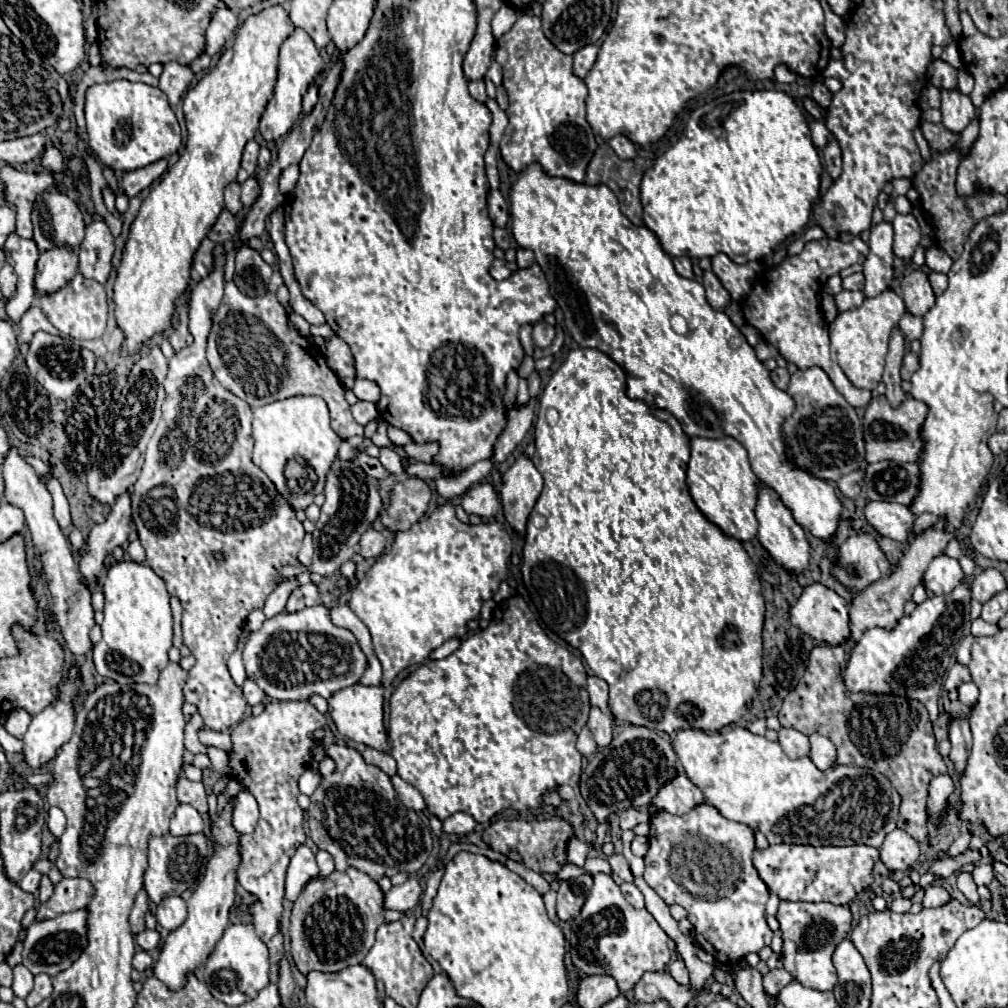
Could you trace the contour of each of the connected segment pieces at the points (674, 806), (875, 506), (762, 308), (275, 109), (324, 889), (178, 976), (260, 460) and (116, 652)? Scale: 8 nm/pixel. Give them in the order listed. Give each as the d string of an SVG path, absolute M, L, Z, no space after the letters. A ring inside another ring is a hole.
M680 771L680 775L666 783L658 795L652 801L658 809L670 811L672 815L684 815L688 811L692 811L696 805L704 803L704 793L692 785L692 781L686 777L686 773Z
M870 501L864 507L868 523L882 535L906 543L912 537L916 515L910 507L890 501Z
M854 237L852 241L838 241L838 239L810 241L804 245L800 255L786 257L780 265L764 271L742 305L746 323L756 327L762 333L762 337L768 343L772 343L788 363L794 363L798 369L810 369L814 365L822 367L832 379L834 387L844 395L844 399L852 407L866 407L872 395L870 391L856 389L848 381L840 365L830 359L828 329L818 305L818 291L820 291L820 279L838 275L842 269L854 263L864 263L868 251L870 251L868 243L864 243L860 237Z
M294 29L294 33L280 47L280 65L278 65L278 83L274 89L274 97L266 105L266 111L260 119L260 133L266 141L278 141L284 137L292 125L302 115L302 97L312 81L318 79L322 71L322 57L314 45L314 41L302 29Z
M356 867L312 879L294 901L290 915L290 953L296 967L306 975L312 969L336 973L344 967L358 965L374 945L374 933L384 923L384 911L384 891Z
M232 801L226 805L224 813L212 819L212 841L214 841L214 857L206 865L204 881L196 887L192 897L188 899L188 917L186 921L168 933L168 937L162 943L160 955L152 967L152 973L156 979L160 979L168 989L180 991L184 987L184 981L188 973L194 973L200 965L204 965L218 945L224 929L228 927L230 907L234 905L236 895L236 869L240 863L240 849L238 849L238 837L240 833L230 825L232 815Z
M310 395L310 397L290 397L282 401L274 401L270 405L254 409L254 451L252 451L252 461L258 465L268 479L274 483L276 491L288 501L288 505L294 511L306 511L312 505L314 495L324 491L324 481L326 473L332 467L332 461L336 459L340 437L332 431L330 427L330 417L328 417L328 407L322 397Z
M120 561L108 569L104 581L104 623L102 623L102 639L94 645L94 665L102 677L114 679L120 685L148 683L156 685L160 671L168 665L168 651L172 647L172 609L168 603L168 591L164 581L142 563Z

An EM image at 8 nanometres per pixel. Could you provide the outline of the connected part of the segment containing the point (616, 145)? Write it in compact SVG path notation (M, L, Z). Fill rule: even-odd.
M616 135L608 141L608 145L616 151L616 155L620 159L634 159L636 157L636 149L634 149L634 143L630 139L626 139L624 135Z

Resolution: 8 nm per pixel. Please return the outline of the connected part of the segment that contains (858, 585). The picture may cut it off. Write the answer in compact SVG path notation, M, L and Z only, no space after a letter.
M870 535L850 537L840 547L838 563L832 567L832 575L856 591L862 591L870 583L888 577L890 573L892 565L878 547L876 539Z

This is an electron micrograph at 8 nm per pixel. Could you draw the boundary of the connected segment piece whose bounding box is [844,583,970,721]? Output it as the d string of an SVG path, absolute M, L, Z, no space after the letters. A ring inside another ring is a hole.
M960 583L952 593L948 595L934 595L928 597L924 603L916 605L914 613L904 615L894 629L866 629L862 639L854 645L850 653L850 661L844 669L844 685L848 693L874 693L874 695L900 695L908 699L920 701L928 713L930 719L936 721L938 717L938 697L942 691L942 681L950 663L950 655L954 653L958 641L966 635L968 629L968 613L970 613L970 591L964 583Z

